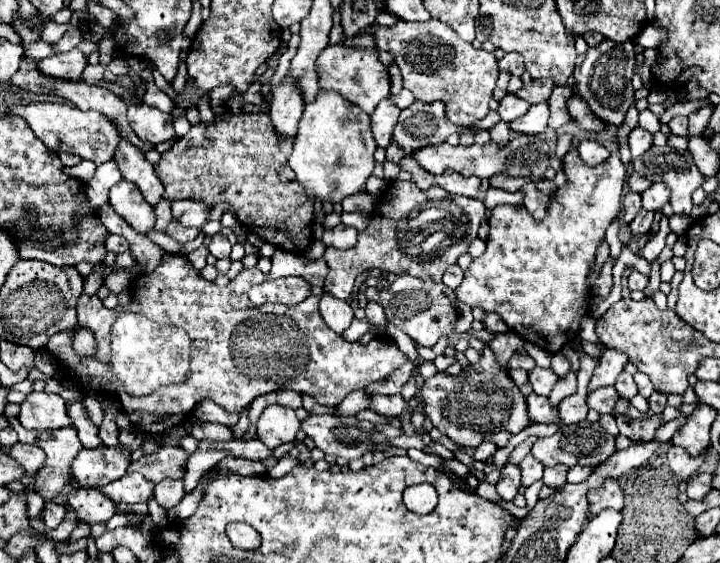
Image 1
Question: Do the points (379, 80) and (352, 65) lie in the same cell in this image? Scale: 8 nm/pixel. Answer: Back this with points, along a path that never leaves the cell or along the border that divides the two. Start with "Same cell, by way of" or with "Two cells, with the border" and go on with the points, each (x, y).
Same cell, by way of (367, 70)

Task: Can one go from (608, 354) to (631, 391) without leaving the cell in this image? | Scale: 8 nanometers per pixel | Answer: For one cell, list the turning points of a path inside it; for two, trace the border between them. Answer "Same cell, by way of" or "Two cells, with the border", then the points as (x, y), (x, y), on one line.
Two cells, with the border (614, 386), (617, 377), (624, 371)

